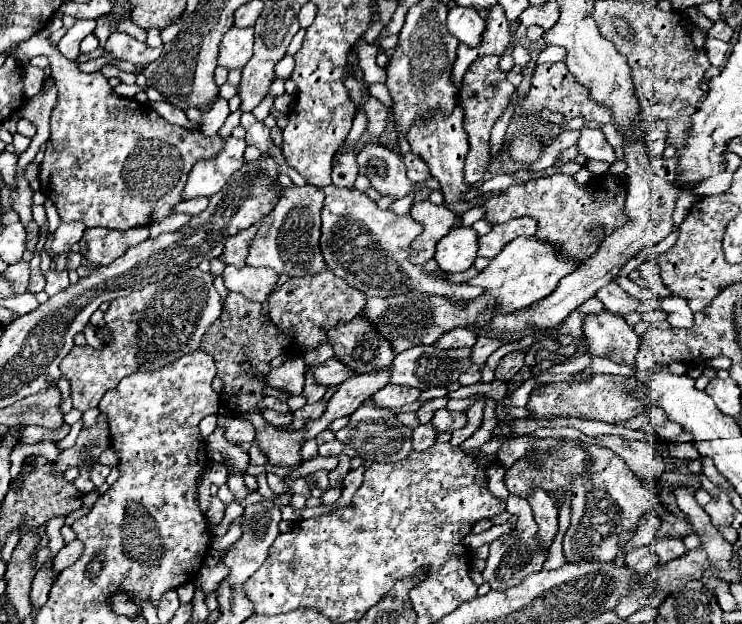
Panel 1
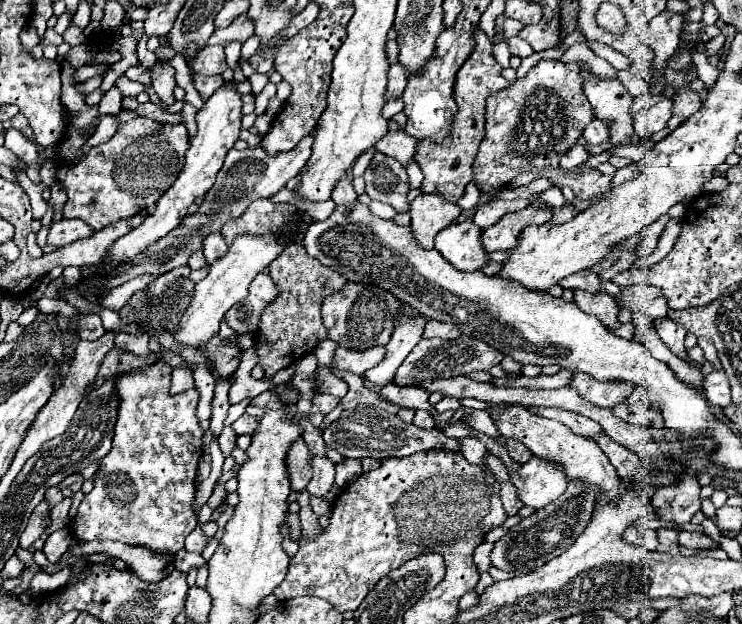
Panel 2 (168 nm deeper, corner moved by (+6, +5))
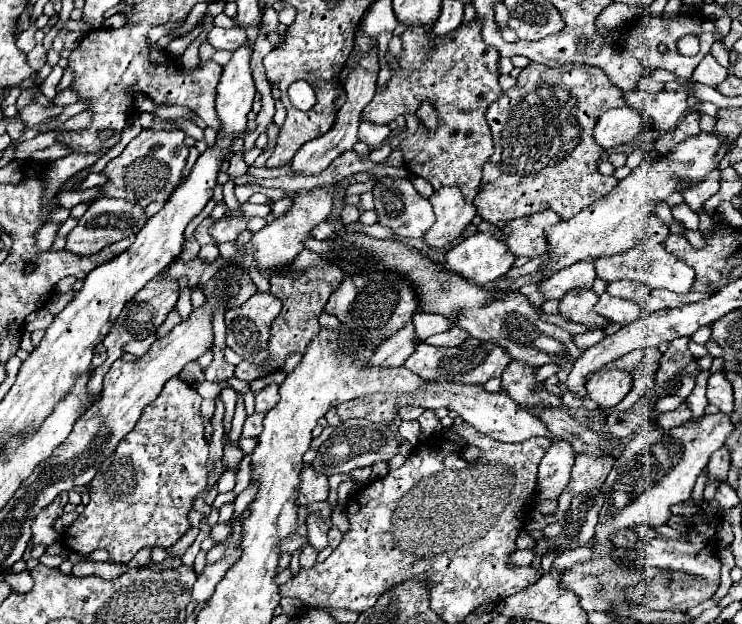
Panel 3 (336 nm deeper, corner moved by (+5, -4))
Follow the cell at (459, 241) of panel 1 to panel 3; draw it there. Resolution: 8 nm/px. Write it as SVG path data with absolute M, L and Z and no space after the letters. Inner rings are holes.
M476 232L474 236L466 238L464 242L460 242L458 246L454 246L448 254L446 254L446 262L448 266L462 274L464 278L468 280L474 280L476 284L488 284L488 282L494 282L502 276L506 276L506 272L512 268L516 256L508 252L506 244L502 240L496 240L492 234L488 232Z

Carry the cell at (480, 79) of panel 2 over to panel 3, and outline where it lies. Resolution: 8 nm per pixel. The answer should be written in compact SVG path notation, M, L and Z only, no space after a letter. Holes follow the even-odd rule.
M478 16L446 34L442 44L436 44L436 38L426 26L410 26L408 32L402 34L398 72L392 70L386 88L374 96L362 110L362 116L370 122L388 124L398 116L416 116L416 110L420 108L418 104L424 100L434 104L440 124L436 130L428 130L420 122L418 132L400 142L404 164L410 172L428 180L434 190L442 186L458 186L466 200L474 200L482 180L482 166L492 156L492 134L484 114L488 106L504 94L498 84L498 62L498 50L482 40L482 22Z

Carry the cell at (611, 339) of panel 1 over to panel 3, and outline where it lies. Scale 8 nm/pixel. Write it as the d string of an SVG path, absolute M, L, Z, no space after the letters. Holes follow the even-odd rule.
M574 288L562 296L560 314L574 322L582 322L590 326L608 326L608 320L594 312L596 302L598 296L594 294L592 288Z

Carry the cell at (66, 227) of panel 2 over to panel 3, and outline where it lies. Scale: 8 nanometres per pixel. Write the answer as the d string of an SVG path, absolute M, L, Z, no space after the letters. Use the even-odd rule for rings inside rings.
M98 198L90 204L86 214L80 218L78 226L68 234L66 250L74 252L74 254L82 254L82 256L96 254L104 246L110 246L126 236L138 234L146 222L148 222L146 210L140 208L138 204L132 204L128 200L118 200L118 198Z

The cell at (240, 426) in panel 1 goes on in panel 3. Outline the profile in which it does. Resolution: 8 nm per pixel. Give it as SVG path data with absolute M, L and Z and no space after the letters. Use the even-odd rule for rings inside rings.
M252 414L252 416L248 416L246 422L244 422L242 436L246 436L246 438L258 438L260 432L262 432L262 420L264 420L264 414Z

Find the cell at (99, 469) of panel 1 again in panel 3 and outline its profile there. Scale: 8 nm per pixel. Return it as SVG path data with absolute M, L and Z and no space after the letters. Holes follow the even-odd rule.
M62 492L56 496L56 500L46 506L36 518L34 518L34 524L32 524L32 542L34 546L36 544L44 544L44 546L50 546L52 542L56 542L58 538L58 532L54 530L54 524L60 516L62 516L62 508L68 504L68 494Z

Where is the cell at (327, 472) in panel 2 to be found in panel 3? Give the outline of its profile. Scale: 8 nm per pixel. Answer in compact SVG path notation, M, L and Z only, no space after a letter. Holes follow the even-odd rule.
M318 512L310 514L308 520L306 520L306 524L308 524L310 544L312 544L318 552L324 550L324 548L328 546L328 538L326 538L326 534L328 534L328 524L322 520L322 516L320 516Z

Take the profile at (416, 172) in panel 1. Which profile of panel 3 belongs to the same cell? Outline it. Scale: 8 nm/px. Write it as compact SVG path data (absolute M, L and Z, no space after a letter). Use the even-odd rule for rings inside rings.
M360 120L360 128L358 128L358 140L362 140L368 146L380 146L390 134L388 126L378 126L366 120Z

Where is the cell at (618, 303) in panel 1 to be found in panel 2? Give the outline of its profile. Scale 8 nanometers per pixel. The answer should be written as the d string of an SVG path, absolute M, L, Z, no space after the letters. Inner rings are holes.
M579 271L577 275L569 275L565 279L561 279L561 287L565 289L583 289L589 293L597 293L599 291L599 275L593 275L591 271Z

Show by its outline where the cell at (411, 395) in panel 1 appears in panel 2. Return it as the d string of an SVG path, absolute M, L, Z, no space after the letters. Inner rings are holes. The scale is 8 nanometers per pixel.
M387 383L381 387L379 395L393 403L393 405L399 405L399 407L407 407L407 409L433 409L429 405L429 391L425 391L423 387L419 385L407 385L407 387L401 387L401 385L395 385L395 383Z

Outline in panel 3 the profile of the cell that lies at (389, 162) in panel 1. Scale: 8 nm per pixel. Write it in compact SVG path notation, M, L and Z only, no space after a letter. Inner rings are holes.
M384 180L382 184L378 184L374 190L374 200L376 200L376 214L378 214L378 224L390 228L396 236L402 238L422 238L426 234L426 230L434 224L434 212L432 212L432 204L422 198L414 186L410 184L410 180Z

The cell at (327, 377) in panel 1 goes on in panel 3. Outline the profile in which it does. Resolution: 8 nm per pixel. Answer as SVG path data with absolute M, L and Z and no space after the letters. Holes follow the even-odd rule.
M406 324L394 336L386 338L386 342L380 344L380 348L366 360L368 364L382 364L382 366L402 366L406 358L416 350L418 340L414 336L414 324Z

